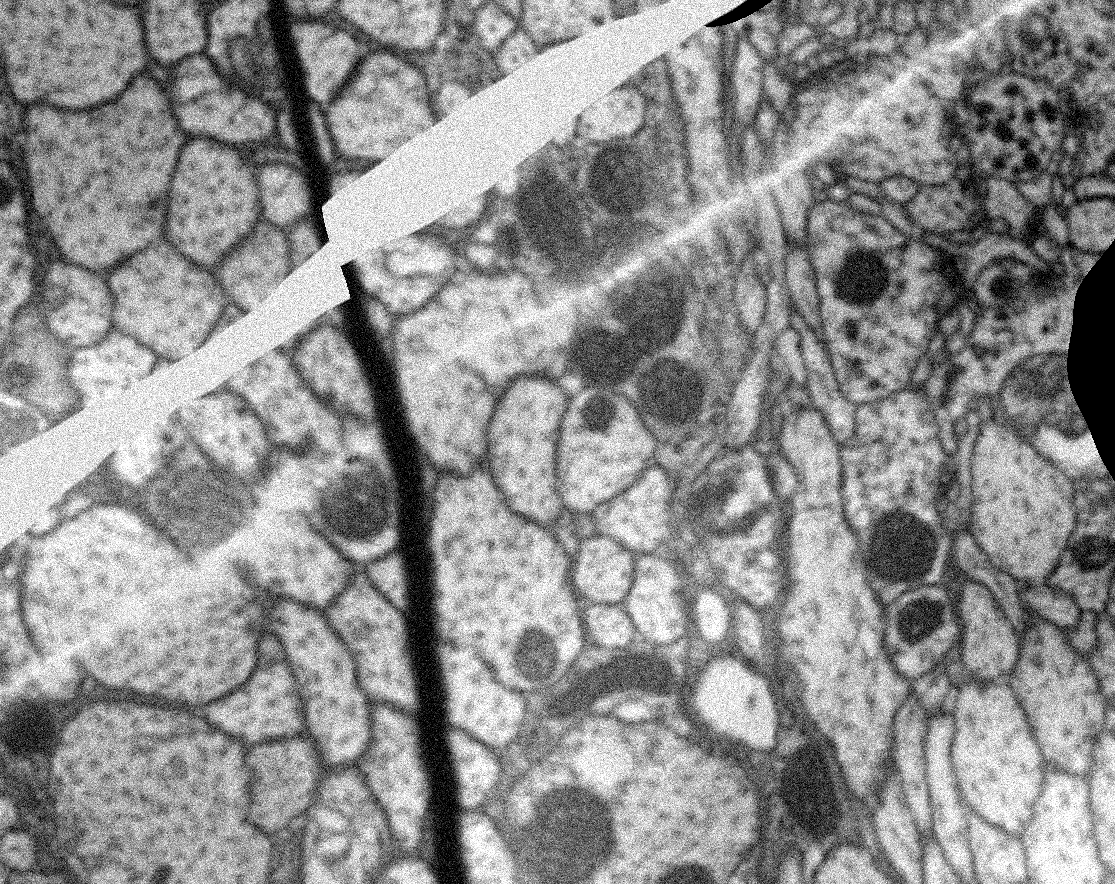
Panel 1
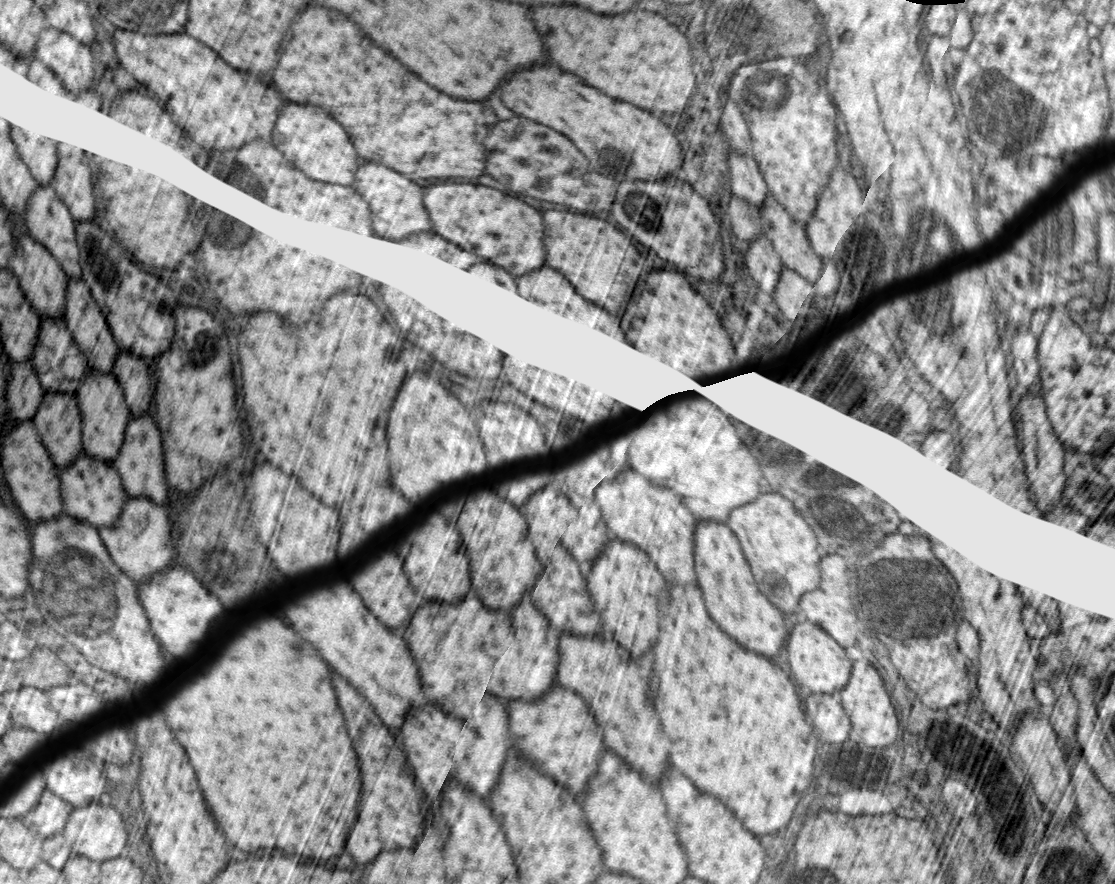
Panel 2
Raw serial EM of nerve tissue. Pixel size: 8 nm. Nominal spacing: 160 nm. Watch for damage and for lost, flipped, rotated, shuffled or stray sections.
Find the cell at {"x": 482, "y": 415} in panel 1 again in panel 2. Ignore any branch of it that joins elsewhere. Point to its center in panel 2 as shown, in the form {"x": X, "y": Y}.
{"x": 654, "y": 518}

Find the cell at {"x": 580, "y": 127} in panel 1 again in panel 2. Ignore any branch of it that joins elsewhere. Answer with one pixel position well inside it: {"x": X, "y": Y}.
{"x": 842, "y": 218}

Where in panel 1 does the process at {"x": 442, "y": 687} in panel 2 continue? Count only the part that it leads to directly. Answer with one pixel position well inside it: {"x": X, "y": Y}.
{"x": 351, "y": 493}

